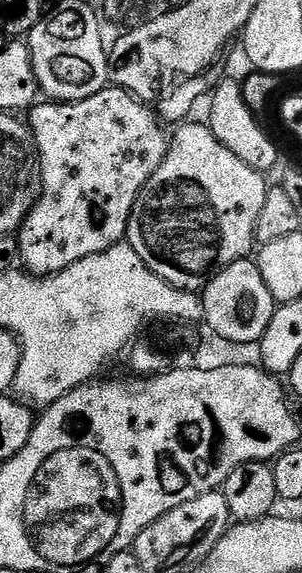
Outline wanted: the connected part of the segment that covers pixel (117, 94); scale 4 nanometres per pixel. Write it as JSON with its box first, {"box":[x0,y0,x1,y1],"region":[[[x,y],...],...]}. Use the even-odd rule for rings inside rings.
{"box":[16,86,170,278],"region":[[[107,86],[100,90],[99,93],[92,94],[91,97],[84,98],[82,101],[72,101],[70,103],[35,103],[29,109],[28,115],[30,115],[28,127],[34,136],[36,164],[40,169],[40,176],[42,172],[42,184],[40,183],[40,195],[38,199],[34,201],[30,212],[26,216],[26,220],[23,222],[21,228],[18,229],[16,235],[18,245],[20,246],[21,267],[29,272],[31,276],[49,278],[58,272],[68,270],[68,266],[80,262],[80,258],[88,258],[92,254],[100,254],[104,250],[108,250],[112,246],[116,246],[126,240],[128,222],[130,221],[132,210],[136,206],[136,198],[140,194],[142,187],[148,182],[148,178],[152,178],[152,174],[156,174],[160,162],[165,158],[166,152],[170,148],[170,141],[168,139],[168,132],[165,132],[167,129],[160,123],[155,109],[149,103],[137,100],[133,94],[125,92],[123,88],[115,88],[113,86]]]}

